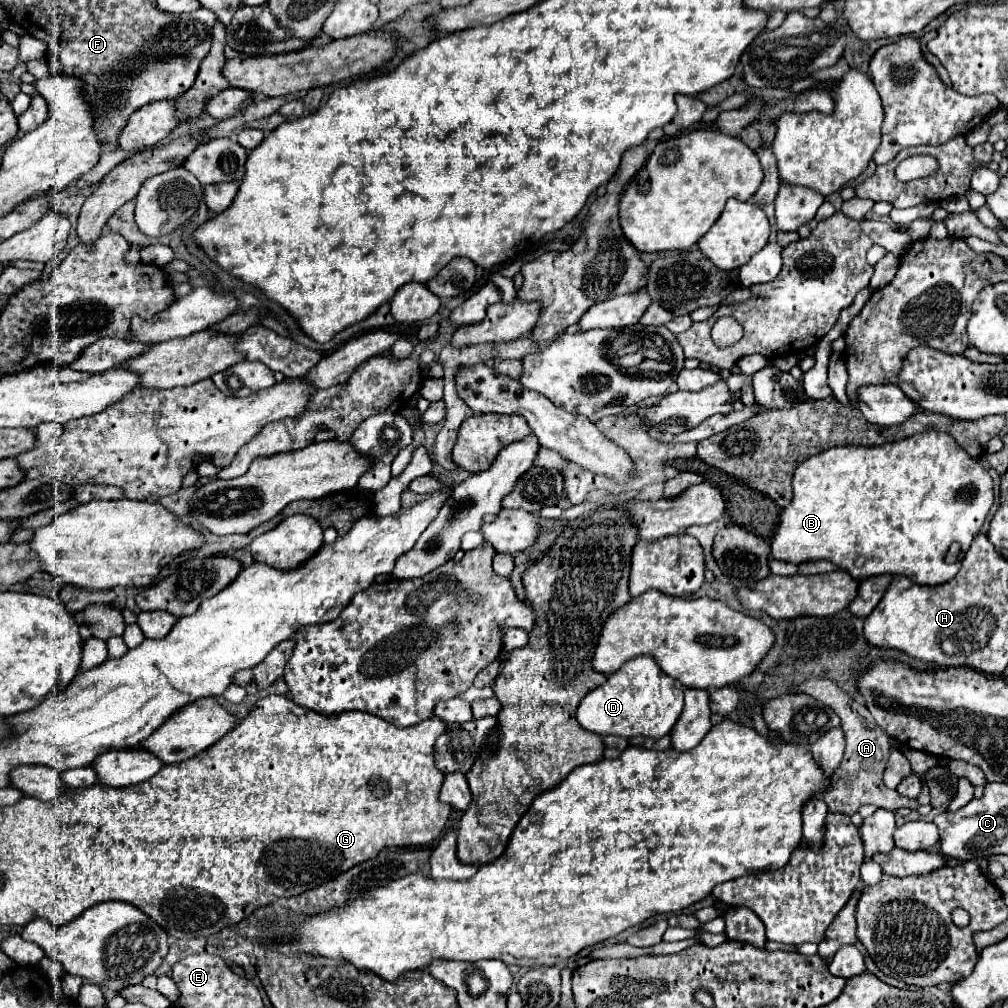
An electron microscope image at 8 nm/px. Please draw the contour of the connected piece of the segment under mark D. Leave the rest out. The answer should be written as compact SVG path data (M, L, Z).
M636 656L622 664L606 682L588 692L578 706L578 722L598 736L666 736L684 710L684 684L664 674L652 656Z

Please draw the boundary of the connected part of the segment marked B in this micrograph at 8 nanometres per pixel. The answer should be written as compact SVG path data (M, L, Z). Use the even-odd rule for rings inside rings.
M936 430L914 434L910 438L896 440L896 442L886 442L882 446L836 446L830 450L824 450L816 456L810 456L796 468L792 486L794 486L794 498L792 498L790 506L782 510L780 528L776 530L776 536L772 538L772 544L770 544L772 558L792 562L792 564L802 564L808 560L830 560L838 568L850 572L856 580L862 580L868 576L878 576L878 574L904 574L904 576L916 580L918 584L932 584L932 586L952 580L956 576L956 572L960 570L960 564L946 564L944 554L948 552L952 542L958 542L962 546L962 552L966 552L970 548L976 532L980 532L980 528L988 516L988 510L992 508L992 502L994 502L992 478L990 478L988 470L978 460L974 460L968 452L964 452L964 448L960 444L956 444L956 440L952 440L950 434L936 432ZM858 558L864 558L862 566L856 562Z

